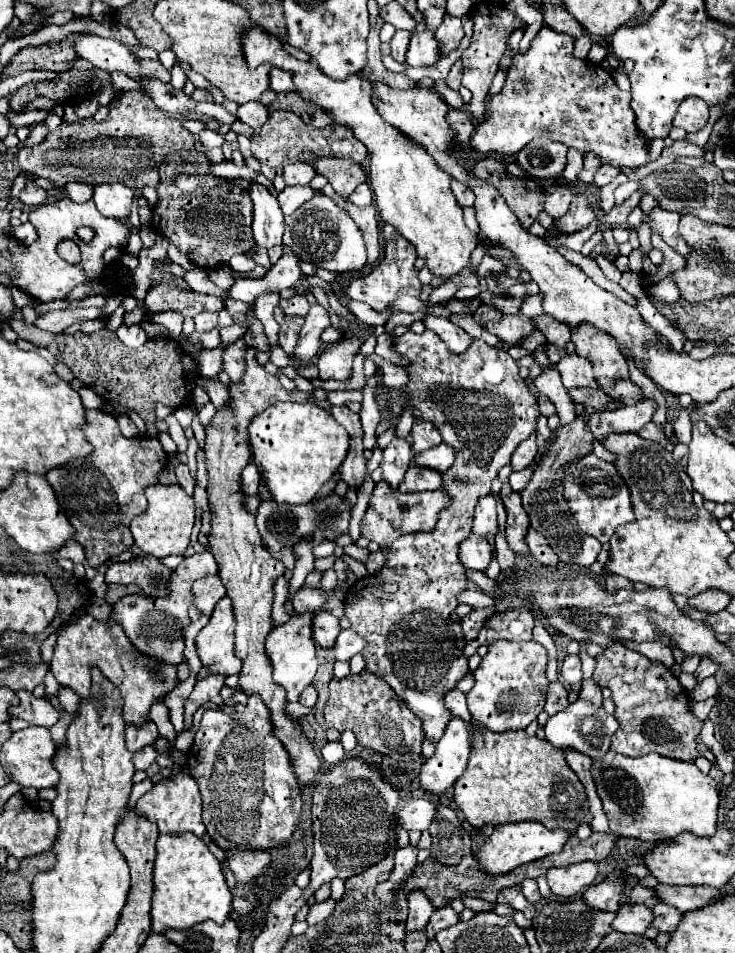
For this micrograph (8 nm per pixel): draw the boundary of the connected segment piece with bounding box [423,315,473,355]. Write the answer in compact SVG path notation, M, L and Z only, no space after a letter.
M427 315L427 317L423 319L423 323L425 323L427 329L435 331L435 333L441 337L441 341L449 347L449 351L455 353L455 355L465 353L467 347L471 345L471 341L473 341L473 337L471 337L469 333L465 333L461 327L457 327L455 323L451 323L451 321L445 319L445 317Z

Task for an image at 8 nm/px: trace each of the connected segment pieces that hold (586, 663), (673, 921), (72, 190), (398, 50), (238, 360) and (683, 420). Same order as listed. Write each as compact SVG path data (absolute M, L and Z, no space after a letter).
M579 641L579 647L581 647L581 649L579 649L579 657L581 657L581 661L583 661L583 677L585 677L585 679L589 679L589 677L593 675L593 669L595 669L595 659L589 657L587 651L585 651L587 643L589 643L589 641Z
M665 903L655 905L653 911L655 911L655 921L653 921L653 925L655 925L657 929L669 931L669 933L673 933L673 931L677 929L677 923L681 921L681 915L683 915L681 911L677 911L675 907L669 907L669 905L665 905Z
M67 183L65 191L67 191L67 197L73 199L75 203L85 203L93 197L93 187L87 183Z
M395 31L393 39L391 39L391 57L397 59L399 63L405 61L405 53L407 53L407 47L409 47L409 39L411 39L413 33L409 31Z
M239 339L233 345L229 345L223 353L223 371L231 377L231 381L241 379L241 375L245 373L245 351L247 345L243 339Z
M689 407L683 409L683 411L679 413L679 417L677 417L677 421L673 423L673 429L675 429L677 439L679 439L681 443L685 443L685 445L689 445L689 441L691 441L691 421L689 421L689 413L691 413Z

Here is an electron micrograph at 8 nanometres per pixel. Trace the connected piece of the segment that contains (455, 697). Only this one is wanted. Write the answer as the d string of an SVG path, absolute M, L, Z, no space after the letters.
M453 689L445 695L445 705L447 709L455 715L455 717L461 717L465 723L471 721L471 715L469 715L469 709L467 709L467 703L465 703L465 693L459 691L459 689Z

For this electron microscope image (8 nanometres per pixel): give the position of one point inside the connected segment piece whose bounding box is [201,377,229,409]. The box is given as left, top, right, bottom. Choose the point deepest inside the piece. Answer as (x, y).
(217, 391)

